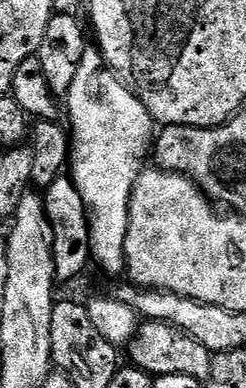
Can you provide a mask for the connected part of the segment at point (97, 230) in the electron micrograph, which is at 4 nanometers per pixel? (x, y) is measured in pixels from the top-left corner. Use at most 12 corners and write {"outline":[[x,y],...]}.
{"outline":[[87,48],[65,95],[90,257],[126,268],[132,188],[156,123]]}

